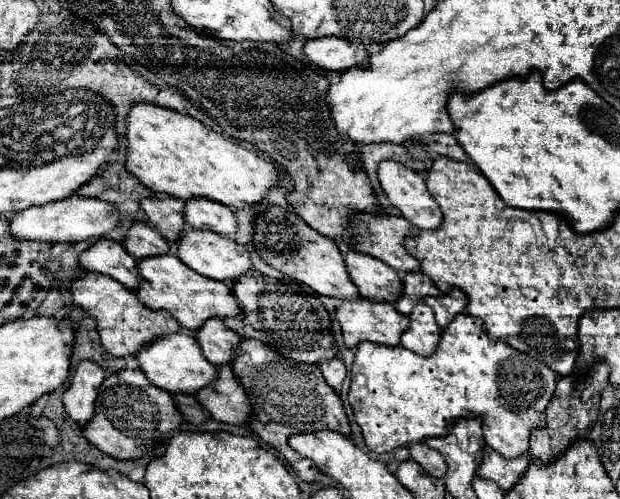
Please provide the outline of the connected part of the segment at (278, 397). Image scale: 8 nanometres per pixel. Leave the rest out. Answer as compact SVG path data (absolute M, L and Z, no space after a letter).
M243 339L231 365L243 365L243 369L239 369L239 373L237 373L237 377L243 375L241 377L243 389L249 395L251 407L255 409L255 417L249 423L251 429L267 445L277 449L305 483L315 483L319 479L319 469L315 467L315 463L311 459L305 459L305 457L293 453L287 439L291 435L313 433L313 431L321 431L321 429L333 429L347 437L351 433L351 425L347 421L341 397L325 383L317 365L293 363L293 361L285 359L283 355L277 355L265 343Z

